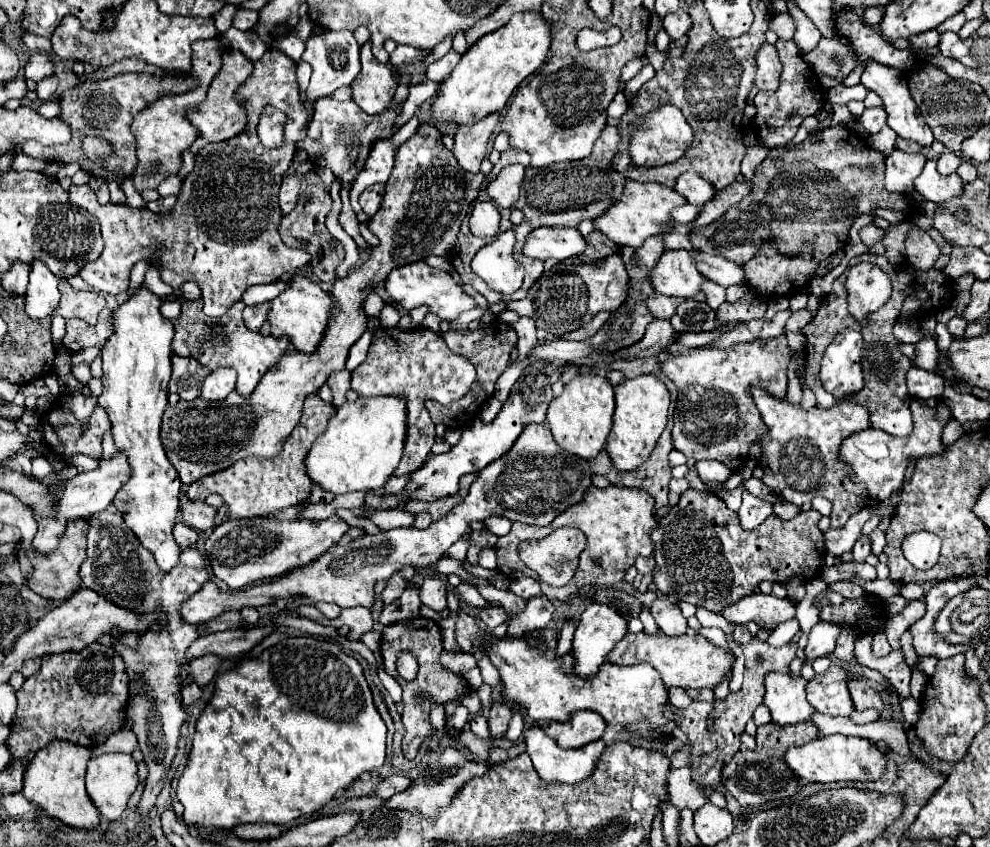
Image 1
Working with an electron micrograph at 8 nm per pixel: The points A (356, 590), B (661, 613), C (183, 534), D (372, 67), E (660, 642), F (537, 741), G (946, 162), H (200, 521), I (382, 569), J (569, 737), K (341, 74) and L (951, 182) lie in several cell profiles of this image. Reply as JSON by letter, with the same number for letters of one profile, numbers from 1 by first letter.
{"A":1,"B":2,"C":3,"D":4,"E":5,"F":6,"G":7,"H":8,"I":1,"J":9,"K":10,"L":11}

